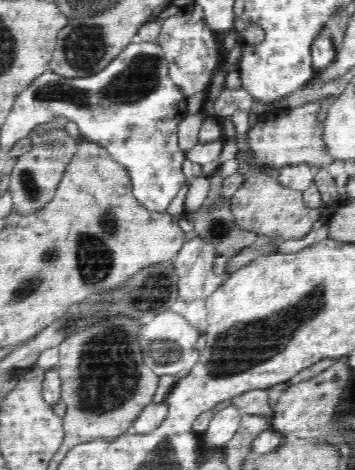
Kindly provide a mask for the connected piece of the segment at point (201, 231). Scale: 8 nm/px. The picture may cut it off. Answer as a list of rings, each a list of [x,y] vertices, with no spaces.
[[[216,171],[208,177],[210,183],[210,192],[206,197],[202,207],[191,212],[189,220],[193,224],[193,231],[198,237],[201,237],[206,243],[211,243],[215,249],[215,262],[213,270],[216,275],[223,275],[226,272],[227,264],[230,259],[240,250],[252,246],[259,241],[257,233],[240,229],[235,222],[232,208],[230,208],[230,200],[228,198],[220,200],[220,194],[223,189],[224,177]]]

